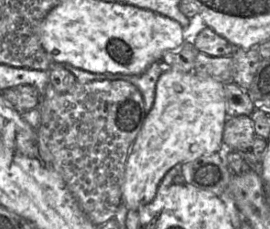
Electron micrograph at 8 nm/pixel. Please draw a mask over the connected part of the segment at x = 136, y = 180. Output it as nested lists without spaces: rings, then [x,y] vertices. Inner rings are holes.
[[[172,68],[163,71],[156,83],[154,104],[127,157],[122,186],[122,203],[127,209],[138,210],[151,202],[162,178],[173,166],[218,153],[226,118],[223,83]]]

